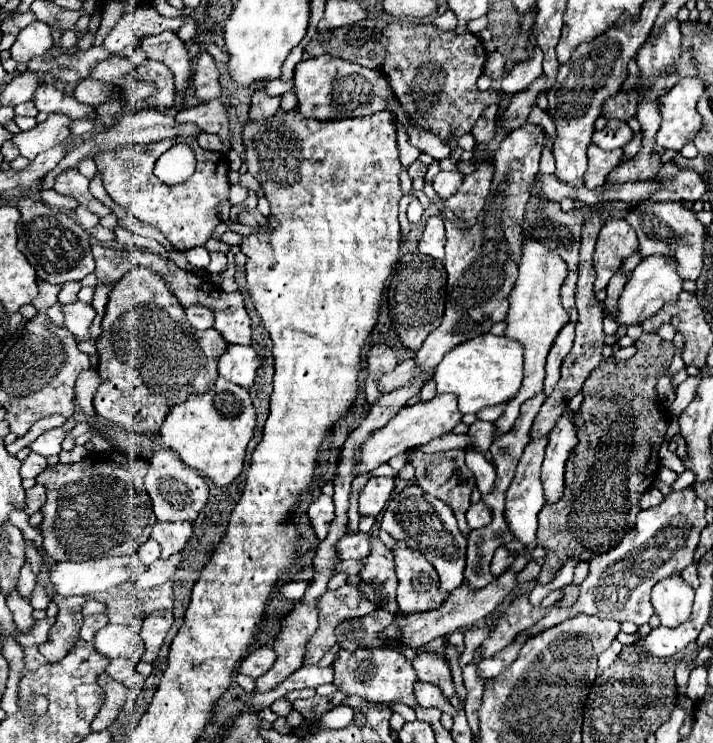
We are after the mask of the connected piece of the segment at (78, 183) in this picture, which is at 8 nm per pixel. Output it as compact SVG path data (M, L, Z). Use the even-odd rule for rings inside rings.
M69 168L65 172L61 172L55 180L55 186L53 186L59 194L65 194L65 196L73 196L75 200L79 200L83 206L87 206L93 196L89 192L89 178L85 178L77 168Z

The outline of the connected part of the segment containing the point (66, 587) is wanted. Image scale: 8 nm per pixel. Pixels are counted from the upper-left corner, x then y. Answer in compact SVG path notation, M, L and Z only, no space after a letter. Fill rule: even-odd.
M137 554L121 556L121 558L97 558L97 560L85 560L85 562L61 562L53 568L51 580L61 596L85 596L89 592L103 592L109 586L117 586L121 582L133 580L141 572L145 572L147 566L137 560Z

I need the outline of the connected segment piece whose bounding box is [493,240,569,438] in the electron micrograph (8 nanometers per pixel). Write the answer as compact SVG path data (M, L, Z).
M527 240L523 244L519 276L517 276L517 282L513 286L513 292L509 294L509 312L507 312L507 318L505 318L505 324L507 324L505 336L509 336L511 340L517 340L523 346L525 380L521 384L521 392L517 392L517 396L513 396L513 400L509 400L509 404L505 406L505 412L493 422L495 430L497 430L495 438L509 432L509 428L513 428L513 424L519 416L521 404L543 390L545 358L547 358L559 330L569 322L569 316L563 310L561 300L559 300L559 290L561 290L565 276L567 276L567 264L555 252L549 252L543 246L543 242Z

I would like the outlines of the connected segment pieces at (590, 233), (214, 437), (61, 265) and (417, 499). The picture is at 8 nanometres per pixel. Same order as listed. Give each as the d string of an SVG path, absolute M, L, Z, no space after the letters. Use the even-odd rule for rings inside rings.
M593 212L591 216L587 216L587 224L583 226L583 236L581 236L581 262L579 262L579 282L577 282L577 294L575 294L575 300L577 300L577 310L579 310L579 320L577 320L577 326L575 326L575 342L573 342L573 348L571 352L567 354L567 358L563 360L563 366L561 366L561 380L559 384L555 386L553 394L545 400L545 404L541 406L535 422L533 422L533 428L531 428L531 438L535 436L545 436L553 430L553 426L557 424L559 416L565 412L567 408L567 402L569 398L573 398L575 394L581 392L583 388L583 382L587 380L587 376L599 366L599 362L603 360L601 356L601 348L603 348L603 340L605 340L605 332L603 332L603 310L601 310L601 302L595 298L593 294L593 282L595 282L595 270L593 270L593 250L595 250L595 240L597 240L597 234L603 226L603 218Z
M217 378L205 394L193 394L187 402L177 404L161 426L161 440L179 454L183 464L213 480L215 486L229 486L243 470L247 444L255 430L255 408L245 388Z
M21 198L17 202L17 210L21 212L17 224L17 248L37 270L37 276L41 280L47 280L51 284L65 284L71 280L83 280L89 272L95 270L89 234L69 214L65 214L59 208L51 208L43 202L37 202L33 198Z
M407 486L387 504L381 528L387 530L395 540L403 540L405 544L409 544L409 548L425 554L427 560L435 566L439 574L439 584L447 594L451 594L451 590L465 582L463 570L467 538L457 526L453 508L447 508L447 504L441 504L441 500L437 500L435 496L421 492L421 488L417 486Z

